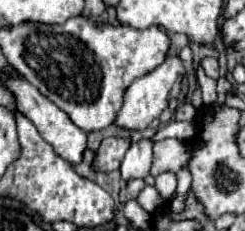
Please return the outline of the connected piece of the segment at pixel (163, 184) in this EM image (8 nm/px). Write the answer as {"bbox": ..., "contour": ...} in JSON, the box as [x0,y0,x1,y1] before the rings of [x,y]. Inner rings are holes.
{"bbox":[155,171,177,199],"contour":[[[173,171],[161,173],[161,175],[157,177],[155,187],[157,187],[157,191],[161,193],[163,199],[169,199],[169,197],[175,193],[175,189],[177,189],[177,177],[175,177],[175,173],[173,173]]]}

